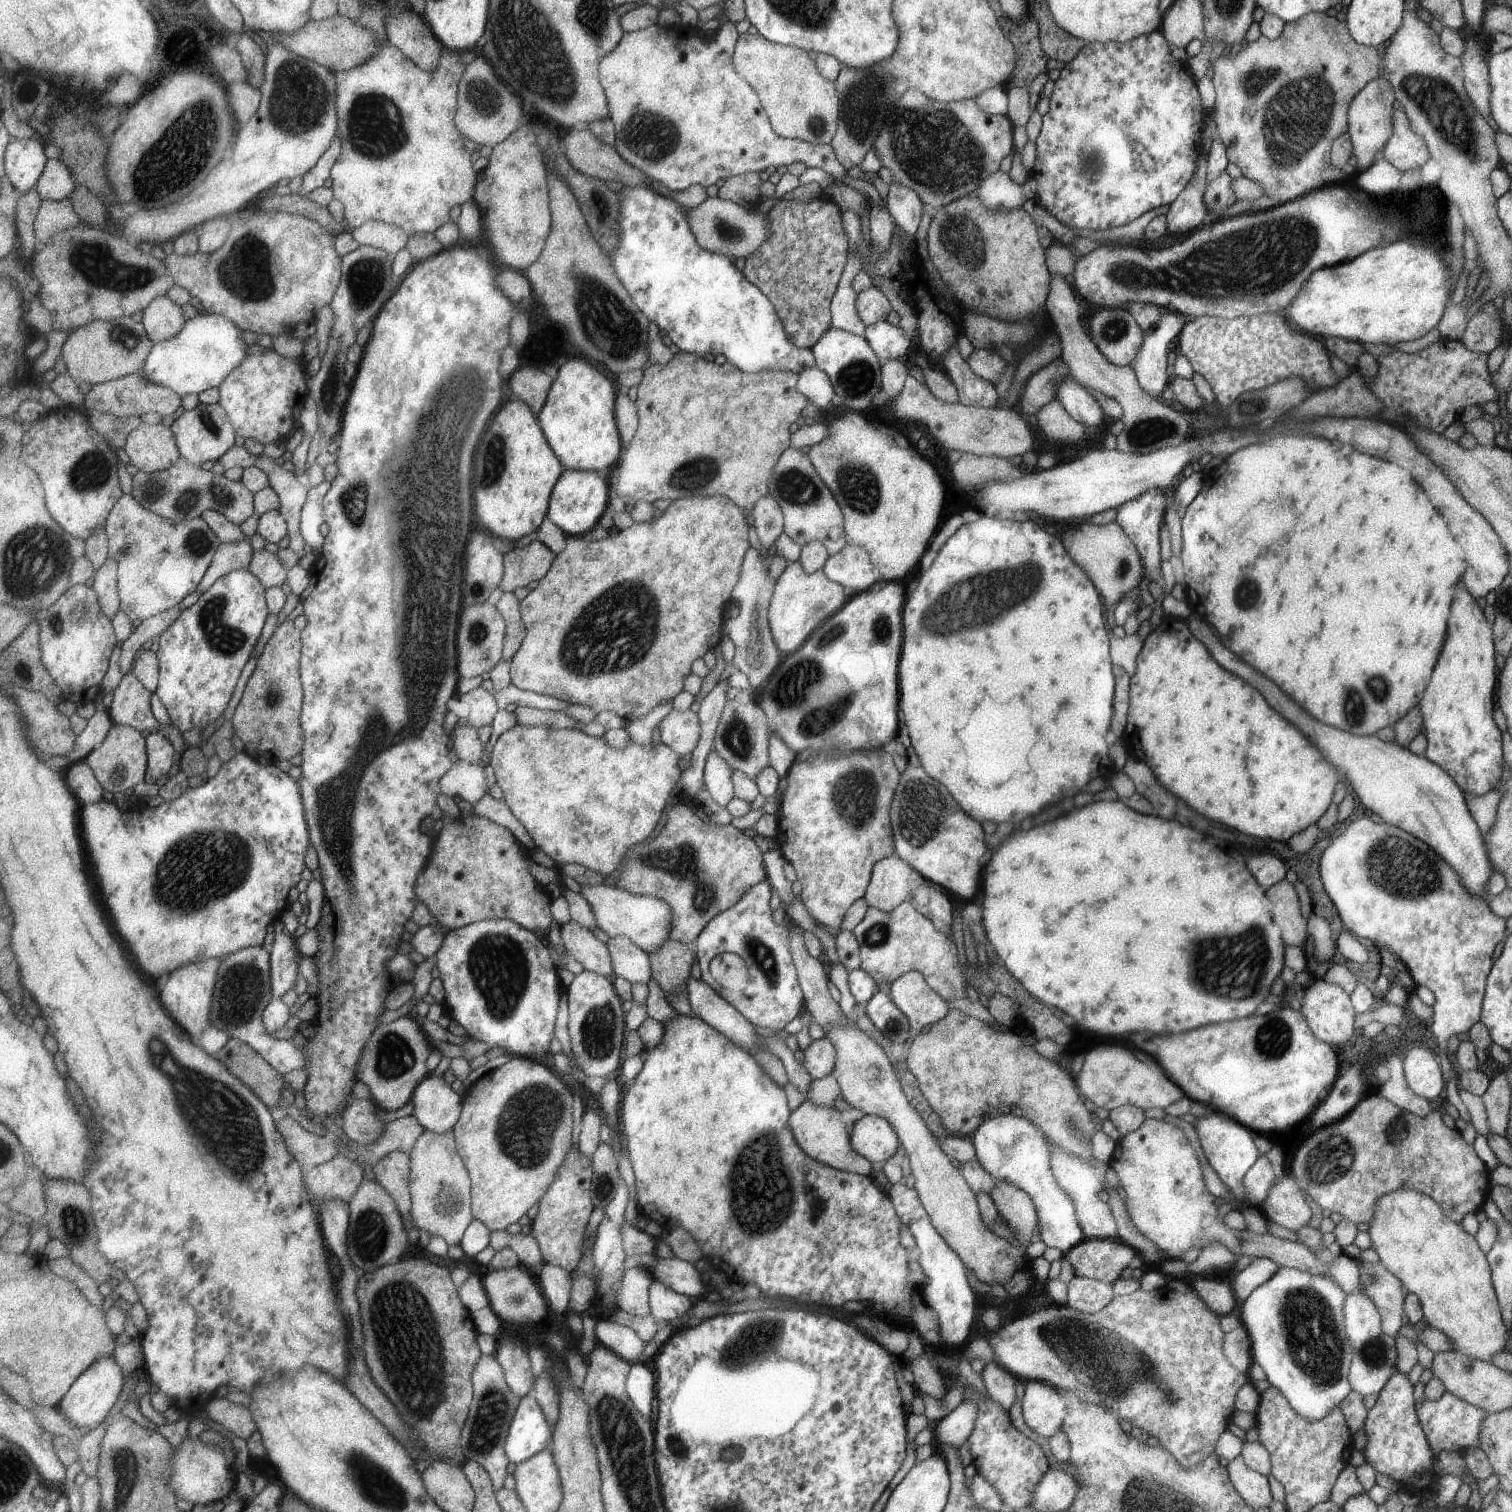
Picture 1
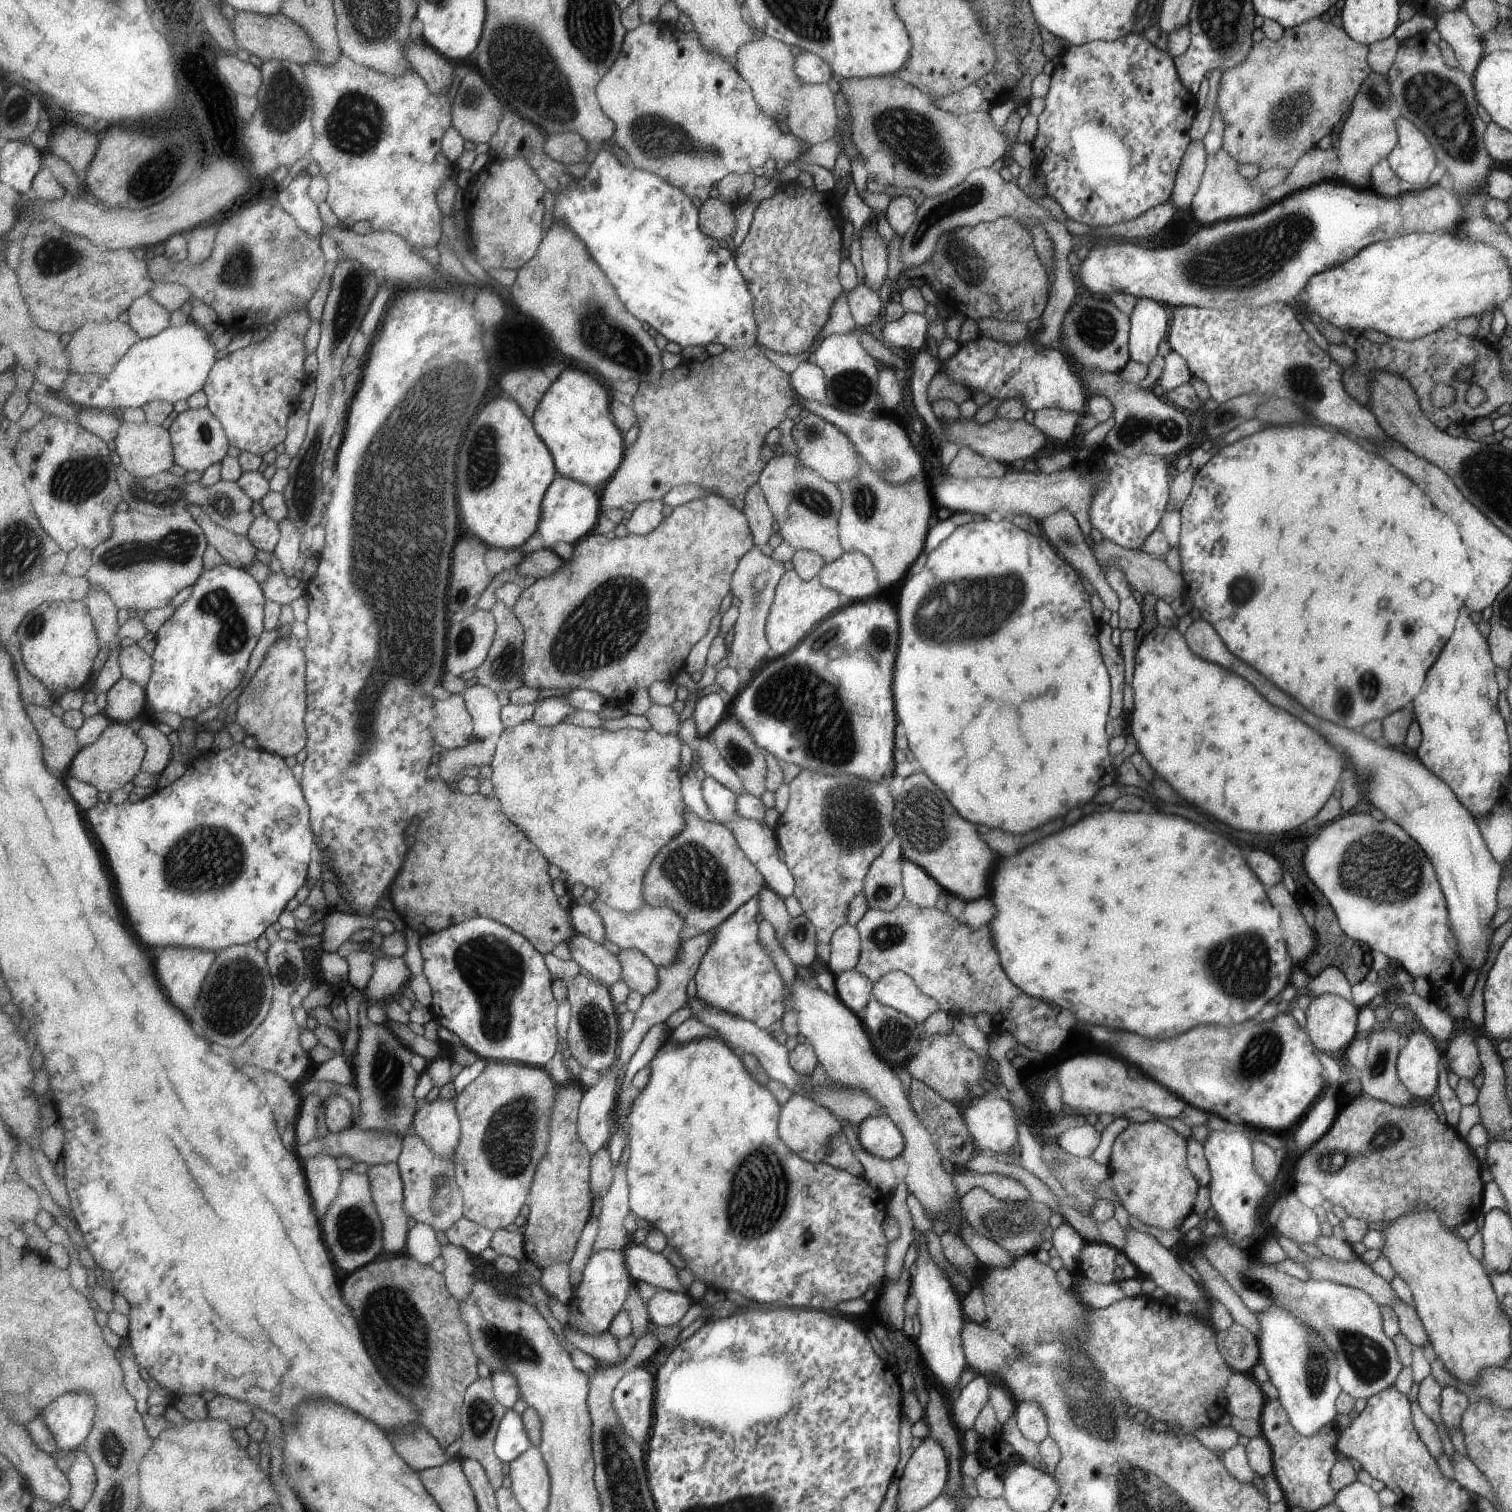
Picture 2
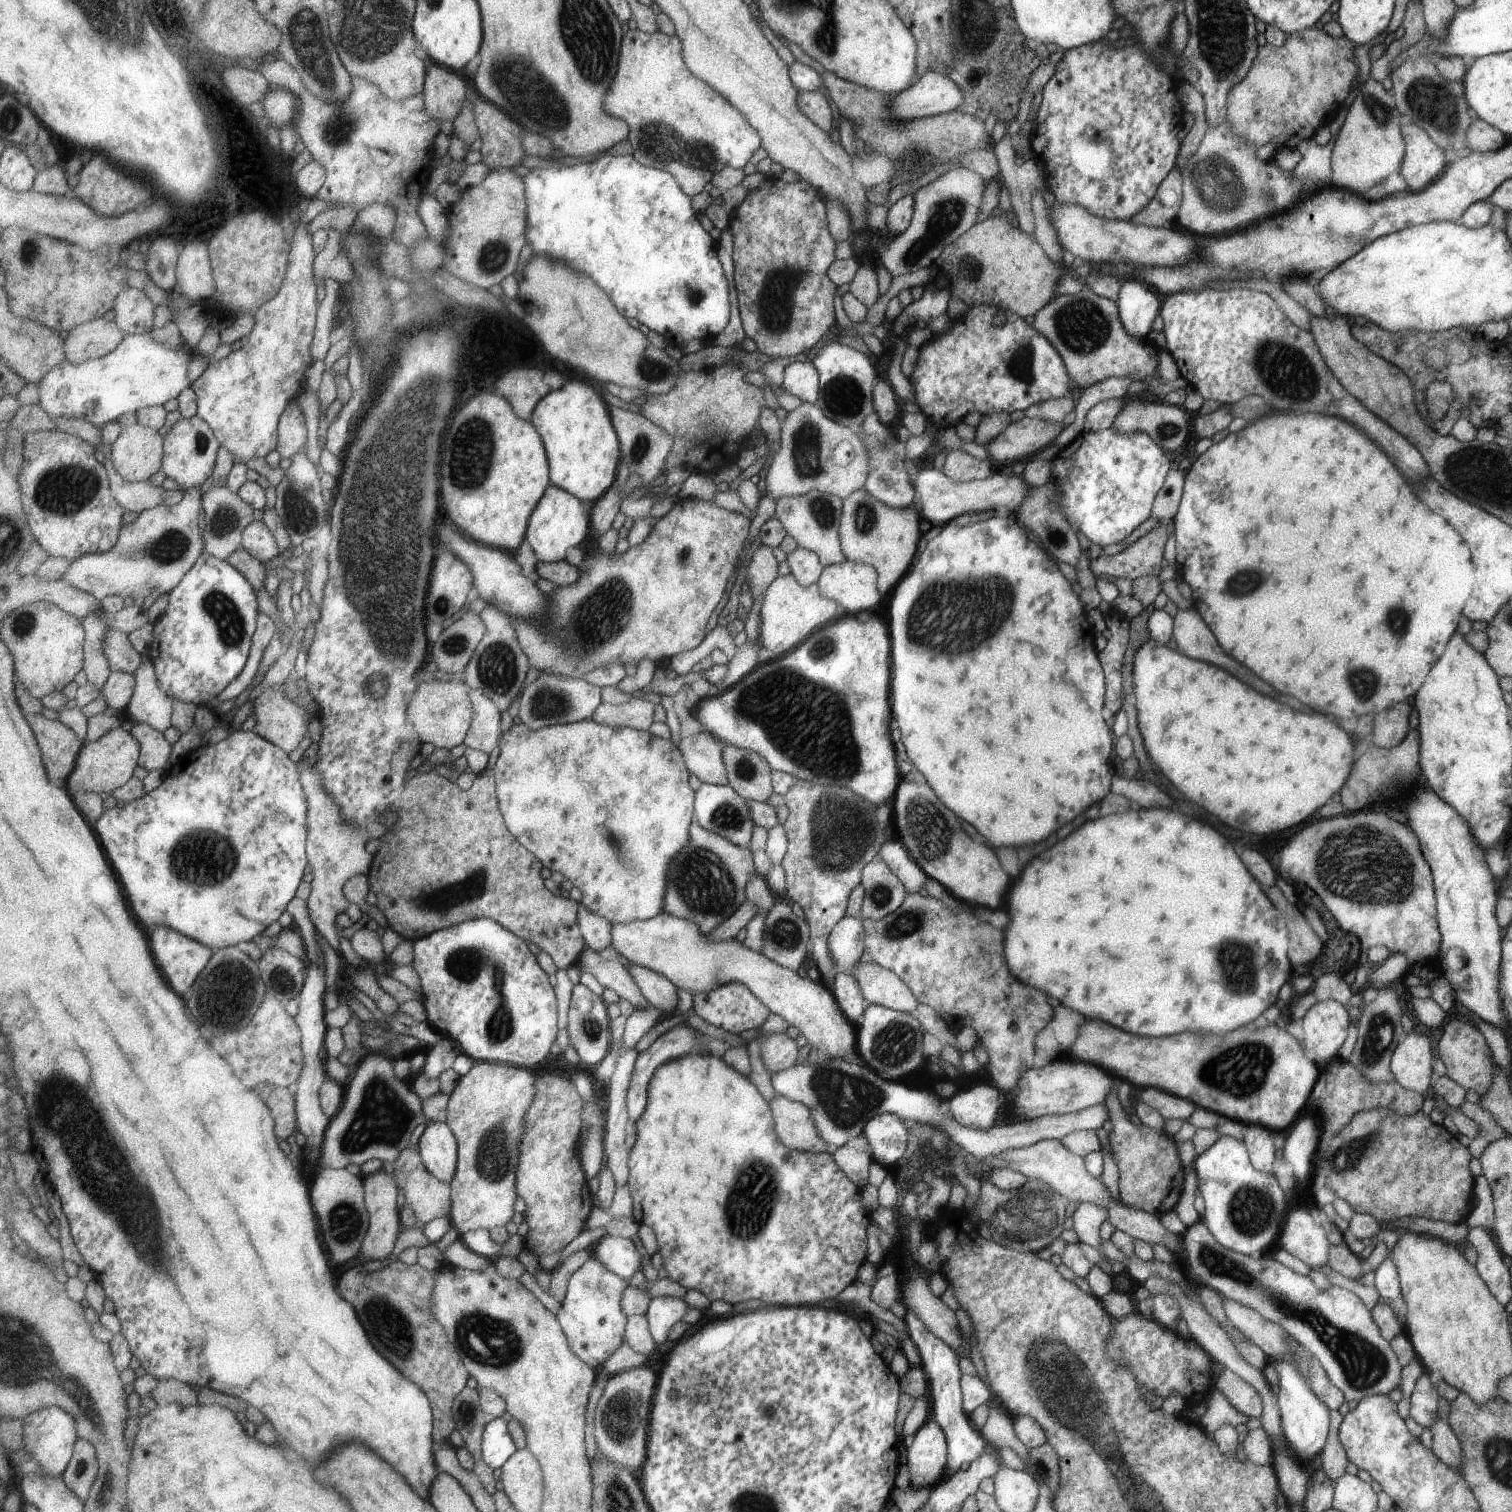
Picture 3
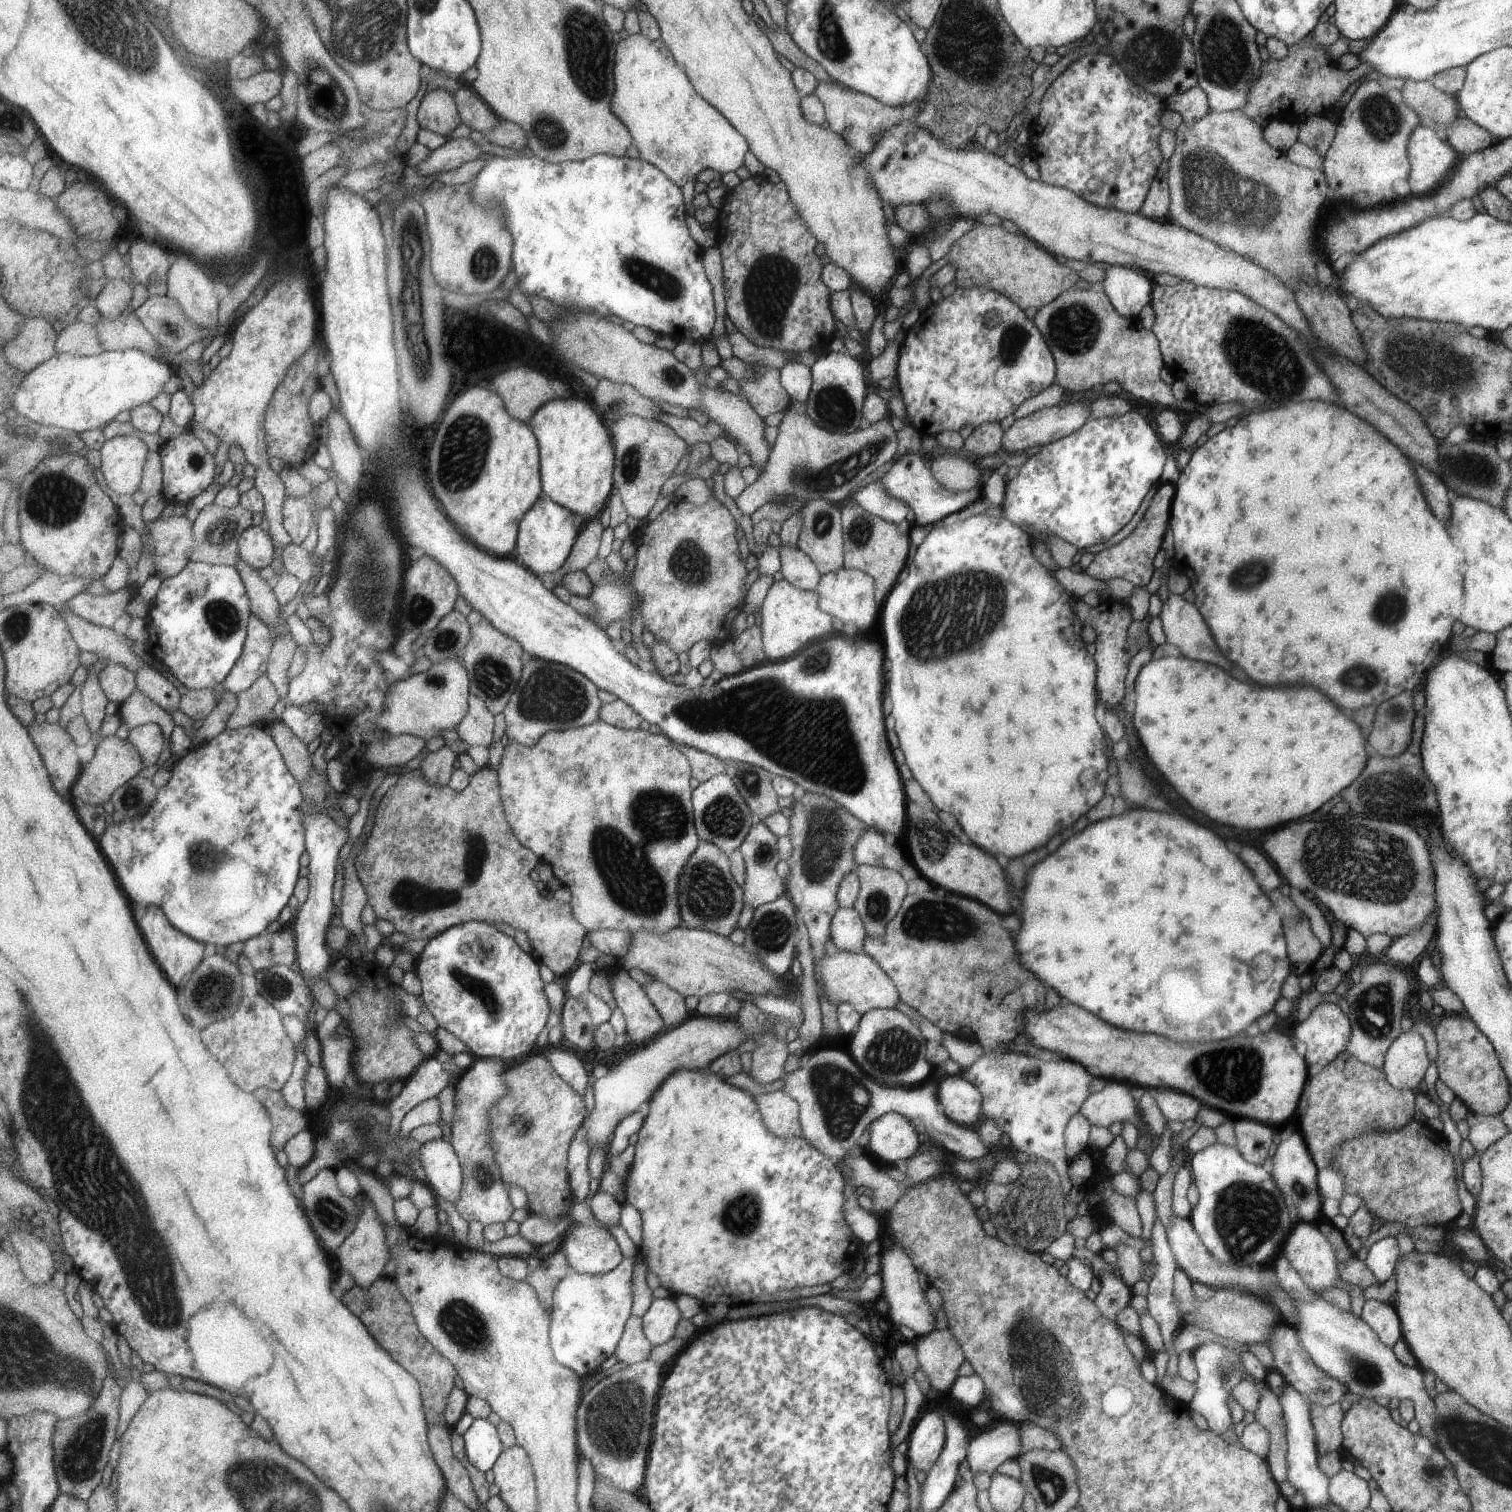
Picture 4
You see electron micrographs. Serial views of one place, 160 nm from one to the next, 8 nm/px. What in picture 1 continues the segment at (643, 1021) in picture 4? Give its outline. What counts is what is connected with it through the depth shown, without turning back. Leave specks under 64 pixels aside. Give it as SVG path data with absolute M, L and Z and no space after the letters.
M569 921L561 926L562 937L567 950L579 959L590 971L611 976L614 972L613 959L606 942L602 942L591 929L577 921Z

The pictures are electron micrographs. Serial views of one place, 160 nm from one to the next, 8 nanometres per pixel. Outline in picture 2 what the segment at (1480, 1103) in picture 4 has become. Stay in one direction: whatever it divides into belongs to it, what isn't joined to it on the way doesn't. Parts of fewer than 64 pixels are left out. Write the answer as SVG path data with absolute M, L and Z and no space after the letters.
M1455 1034L1450 1038L1449 1046L1445 1050L1448 1070L1454 1072L1459 1078L1473 1079L1475 1072L1479 1070L1479 1059L1474 1038L1469 1034Z

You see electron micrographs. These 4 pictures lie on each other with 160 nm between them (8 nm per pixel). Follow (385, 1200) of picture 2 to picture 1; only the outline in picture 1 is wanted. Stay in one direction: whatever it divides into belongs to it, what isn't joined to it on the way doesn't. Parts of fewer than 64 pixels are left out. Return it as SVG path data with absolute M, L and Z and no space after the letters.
M403 1151L390 1152L373 1166L376 1181L379 1181L388 1190L390 1196L395 1199L407 1230L413 1226L413 1220L411 1220L411 1170L412 1156Z

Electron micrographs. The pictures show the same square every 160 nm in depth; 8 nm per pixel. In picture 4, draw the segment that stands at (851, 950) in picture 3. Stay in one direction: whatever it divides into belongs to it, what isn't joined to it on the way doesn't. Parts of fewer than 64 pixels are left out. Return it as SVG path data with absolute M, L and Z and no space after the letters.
M840 907L831 920L831 939L837 951L862 952L867 936L864 924L853 907Z

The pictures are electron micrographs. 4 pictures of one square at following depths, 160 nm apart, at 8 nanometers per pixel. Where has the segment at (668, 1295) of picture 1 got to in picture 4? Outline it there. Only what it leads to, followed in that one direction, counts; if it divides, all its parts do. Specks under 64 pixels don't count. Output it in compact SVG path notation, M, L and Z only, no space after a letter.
M655 1299L644 1316L644 1331L654 1345L665 1344L675 1336L677 1324L681 1322L681 1310L675 1299Z

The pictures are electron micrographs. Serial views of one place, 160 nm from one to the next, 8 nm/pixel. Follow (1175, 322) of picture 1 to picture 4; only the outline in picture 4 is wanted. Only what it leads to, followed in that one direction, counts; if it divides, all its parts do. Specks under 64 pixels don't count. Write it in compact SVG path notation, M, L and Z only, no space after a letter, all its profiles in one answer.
M1111 265L1099 289L1108 295L1116 311L1125 318L1138 318L1141 308L1150 304L1151 282L1131 267Z

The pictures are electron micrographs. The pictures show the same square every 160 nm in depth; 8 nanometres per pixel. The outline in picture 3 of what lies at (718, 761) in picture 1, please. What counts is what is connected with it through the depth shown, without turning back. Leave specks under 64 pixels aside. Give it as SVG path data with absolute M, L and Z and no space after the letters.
M703 783L696 791L694 810L695 821L701 828L705 828L709 832L717 832L737 846L747 847L750 845L756 825L749 801L738 794L737 790L734 790L730 785Z

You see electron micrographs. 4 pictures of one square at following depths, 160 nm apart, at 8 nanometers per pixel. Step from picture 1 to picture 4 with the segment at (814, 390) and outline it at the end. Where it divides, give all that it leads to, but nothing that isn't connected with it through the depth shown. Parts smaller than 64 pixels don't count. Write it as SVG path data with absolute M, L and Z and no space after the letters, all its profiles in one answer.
M788 361L779 371L780 385L784 387L791 400L804 404L811 390L811 368L796 361Z

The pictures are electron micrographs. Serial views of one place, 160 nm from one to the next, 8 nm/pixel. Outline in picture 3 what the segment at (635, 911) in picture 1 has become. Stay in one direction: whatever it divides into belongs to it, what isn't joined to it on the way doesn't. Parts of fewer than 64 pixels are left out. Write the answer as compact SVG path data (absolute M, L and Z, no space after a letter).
M665 911L647 921L614 924L612 947L629 962L664 975L677 988L693 997L697 992L709 992L723 984L743 982L768 1007L770 1013L779 1015L790 1026L797 1028L805 1037L806 1044L816 1048L817 1064L836 1058L865 1065L855 1047L856 1025L843 1018L830 990L808 978L800 978L795 971L778 966L744 943L735 939L713 942L701 932L699 924Z

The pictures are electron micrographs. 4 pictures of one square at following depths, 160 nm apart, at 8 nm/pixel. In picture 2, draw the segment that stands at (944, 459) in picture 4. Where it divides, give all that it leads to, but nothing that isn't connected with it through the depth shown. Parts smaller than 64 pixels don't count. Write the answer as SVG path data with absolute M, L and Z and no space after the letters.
M959 447L956 456L947 466L947 474L955 478L1003 477L1005 466L996 460L983 458L969 447Z

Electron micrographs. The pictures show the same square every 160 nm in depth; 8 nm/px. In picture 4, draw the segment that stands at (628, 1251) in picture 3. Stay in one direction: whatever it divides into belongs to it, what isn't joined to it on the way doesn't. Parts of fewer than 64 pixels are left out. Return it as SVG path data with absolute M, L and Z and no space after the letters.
M591 1224L571 1226L560 1248L568 1254L573 1272L605 1274L624 1261L617 1238L609 1230Z

